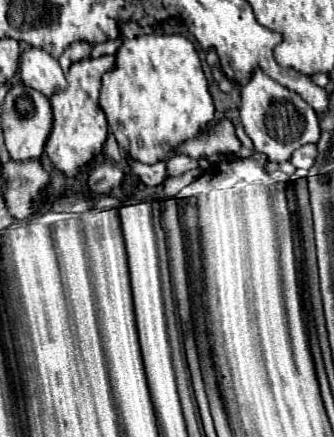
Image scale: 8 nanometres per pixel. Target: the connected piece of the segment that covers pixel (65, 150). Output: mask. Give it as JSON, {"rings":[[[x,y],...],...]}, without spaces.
{"rings":[[[106,54],[100,58],[86,58],[70,66],[68,70],[68,88],[64,92],[56,92],[50,102],[54,110],[54,130],[50,132],[50,138],[46,142],[46,152],[52,158],[54,166],[62,170],[66,176],[74,176],[76,170],[90,162],[96,154],[100,154],[102,144],[106,142],[108,136],[108,124],[106,116],[98,104],[98,94],[100,94],[100,78],[102,74],[114,70],[116,66],[116,56]]]}

